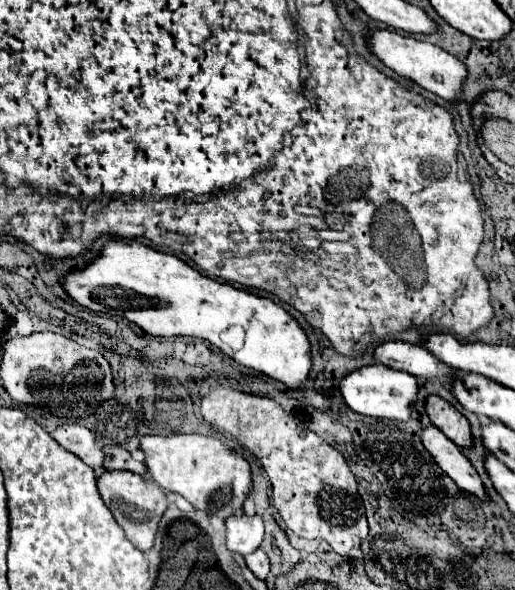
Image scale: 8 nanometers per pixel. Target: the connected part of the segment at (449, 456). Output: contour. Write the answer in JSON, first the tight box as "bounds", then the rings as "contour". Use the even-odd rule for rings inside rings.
{"bounds":[421,425,489,501],"contour":[[[429,425],[421,431],[423,445],[435,457],[439,467],[459,485],[459,489],[475,495],[481,501],[489,501],[489,495],[481,483],[479,473],[471,465],[471,461],[461,453],[461,449],[449,441],[437,427]]]}

